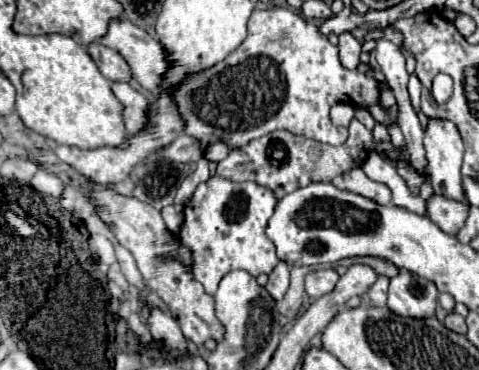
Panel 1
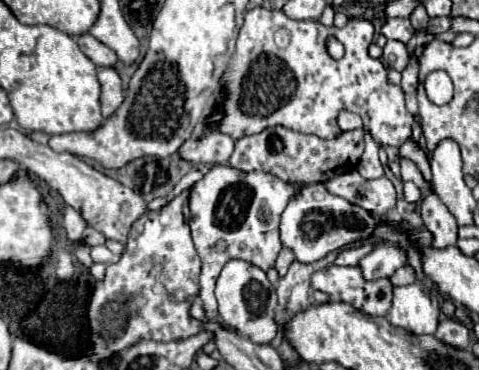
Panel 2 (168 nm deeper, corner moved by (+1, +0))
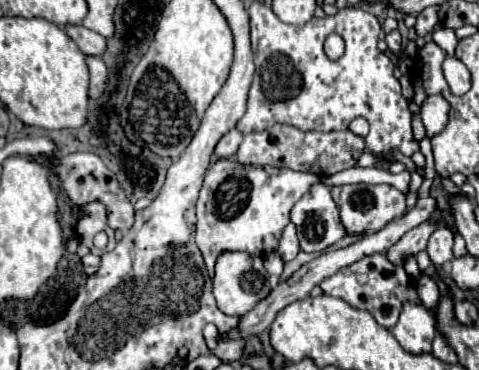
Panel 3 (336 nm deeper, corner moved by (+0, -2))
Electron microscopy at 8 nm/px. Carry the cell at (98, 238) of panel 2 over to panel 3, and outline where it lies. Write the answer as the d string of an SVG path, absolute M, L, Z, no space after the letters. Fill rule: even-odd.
M90 203L88 207L84 207L84 211L86 211L86 215L78 221L78 225L76 225L76 233L78 233L78 237L80 237L80 243L84 243L92 253L96 253L96 255L104 255L104 253L108 253L108 251L112 251L112 247L116 245L116 241L114 241L114 231L106 225L106 211L104 211L104 205L102 203ZM100 231L106 231L108 233L108 245L106 245L106 249L96 249L94 247L94 243L92 243L92 239L94 239L94 235L96 233L100 233Z

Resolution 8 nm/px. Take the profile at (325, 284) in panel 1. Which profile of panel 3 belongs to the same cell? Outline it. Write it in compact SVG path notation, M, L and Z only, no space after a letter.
M382 253L364 257L364 259L344 267L344 269L340 269L336 275L324 279L320 283L320 287L326 295L340 297L346 303L350 303L354 309L366 309L386 329L396 325L396 319L400 315L400 307L404 301L420 303L420 299L416 295L416 287L414 287L412 279L408 279L406 271L402 267L388 263L388 259L384 259Z

